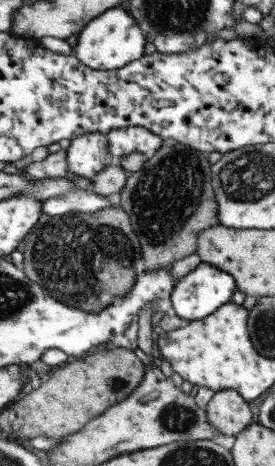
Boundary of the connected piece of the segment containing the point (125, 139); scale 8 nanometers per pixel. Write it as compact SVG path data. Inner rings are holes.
M128 126L110 130L107 134L108 147L115 160L133 153L159 150L163 139L142 126Z

